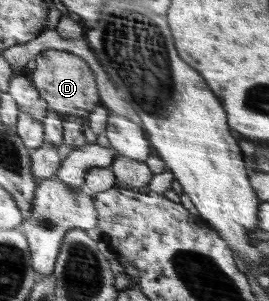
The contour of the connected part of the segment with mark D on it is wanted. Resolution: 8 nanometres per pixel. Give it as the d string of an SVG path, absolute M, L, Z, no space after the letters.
M47 50L40 54L35 61L37 67L35 71L30 73L34 84L36 85L36 88L40 90L42 98L48 101L51 109L58 112L59 115L62 115L65 121L68 116L76 116L81 118L86 117L86 113L92 115L94 114L94 111L96 111L96 108L103 103L101 90L98 85L98 79L96 78L96 75L94 75L94 71L86 59L82 59L79 55L66 51Z

